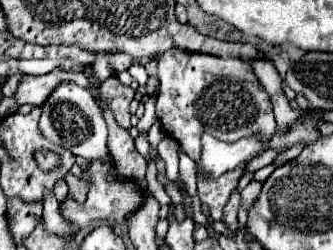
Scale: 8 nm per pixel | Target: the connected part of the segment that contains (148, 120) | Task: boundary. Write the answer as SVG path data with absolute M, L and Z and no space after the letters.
M150 96L149 100L144 104L144 114L137 123L137 129L140 133L148 133L150 127L156 122L155 103L156 97Z

